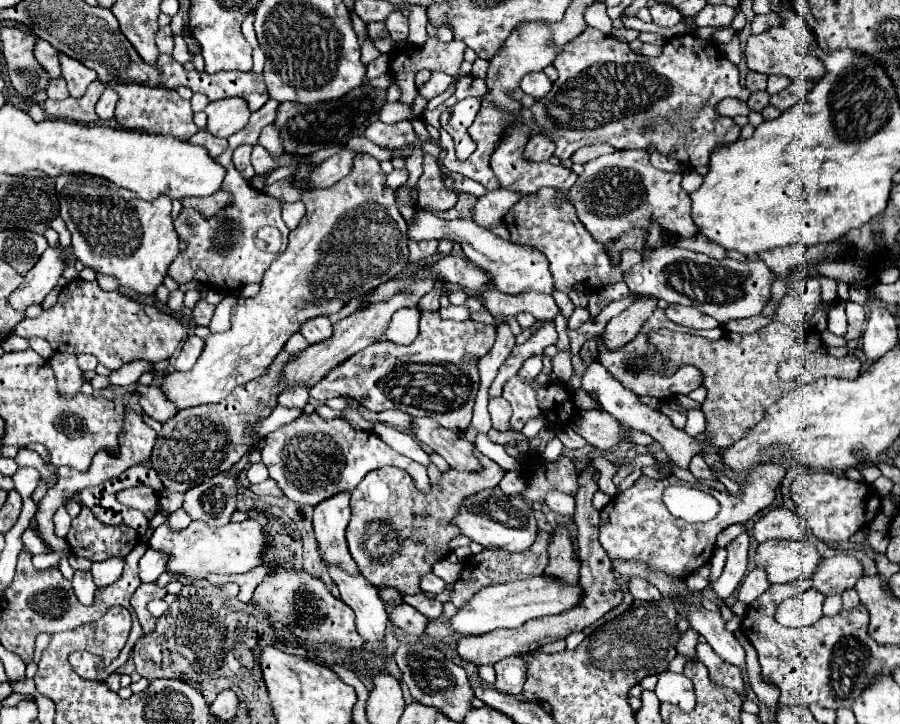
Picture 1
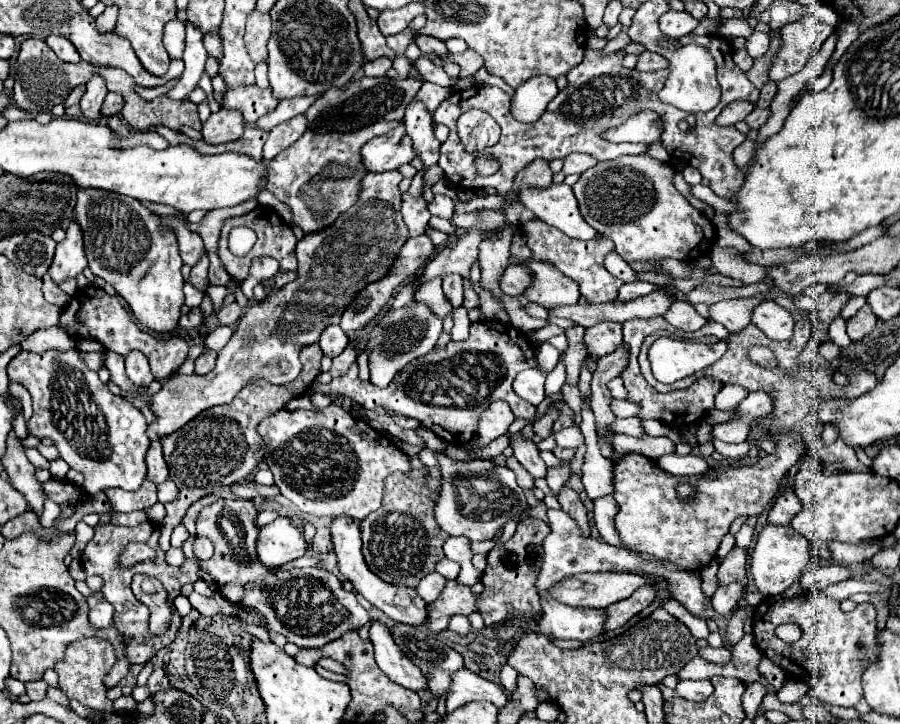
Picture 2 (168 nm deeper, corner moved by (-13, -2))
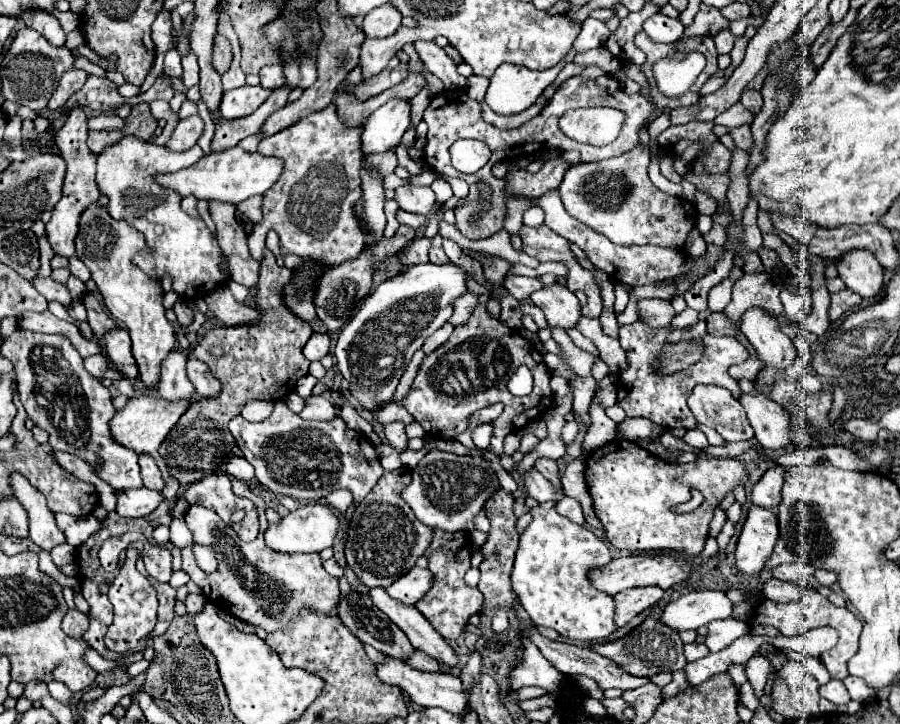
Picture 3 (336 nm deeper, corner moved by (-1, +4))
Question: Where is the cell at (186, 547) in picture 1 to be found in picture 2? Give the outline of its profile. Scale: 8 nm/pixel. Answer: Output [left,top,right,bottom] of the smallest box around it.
[257,518,311,568]

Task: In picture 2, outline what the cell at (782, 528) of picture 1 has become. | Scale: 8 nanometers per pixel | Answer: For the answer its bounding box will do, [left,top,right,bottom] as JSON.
[769,488,801,526]

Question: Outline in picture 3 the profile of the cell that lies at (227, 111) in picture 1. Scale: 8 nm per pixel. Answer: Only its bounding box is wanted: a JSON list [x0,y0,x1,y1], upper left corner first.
[165,114,205,152]

